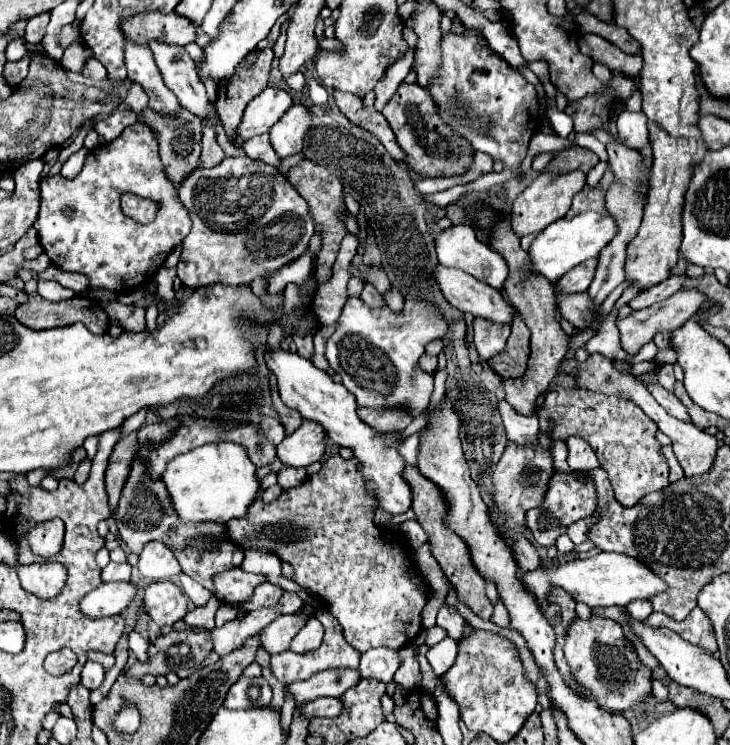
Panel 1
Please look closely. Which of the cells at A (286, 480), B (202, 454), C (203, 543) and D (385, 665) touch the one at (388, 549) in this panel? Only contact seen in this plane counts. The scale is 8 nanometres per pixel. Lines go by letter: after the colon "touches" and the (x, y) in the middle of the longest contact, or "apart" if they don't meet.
A: touches (295, 486)
B: touches (244, 514)
C: touches (230, 540)
D: touches (380, 646)

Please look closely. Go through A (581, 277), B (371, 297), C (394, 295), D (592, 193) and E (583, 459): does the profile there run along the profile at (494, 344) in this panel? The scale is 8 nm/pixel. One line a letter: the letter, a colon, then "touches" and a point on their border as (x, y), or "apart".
A: apart
B: apart
C: apart
D: apart
E: apart

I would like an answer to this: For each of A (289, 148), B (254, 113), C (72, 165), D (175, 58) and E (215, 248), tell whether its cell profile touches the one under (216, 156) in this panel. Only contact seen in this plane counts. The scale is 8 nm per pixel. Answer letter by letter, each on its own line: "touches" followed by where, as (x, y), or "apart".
A: apart
B: apart
C: apart
D: touches (215, 138)
E: touches (212, 166)

